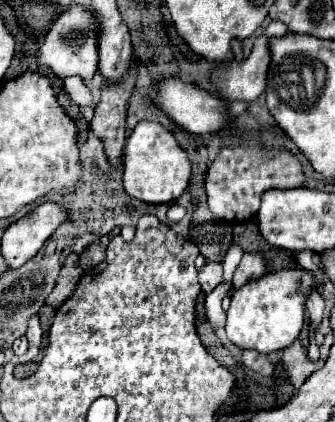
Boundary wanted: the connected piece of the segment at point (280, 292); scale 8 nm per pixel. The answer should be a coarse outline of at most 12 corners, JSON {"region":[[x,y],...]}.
{"region":[[268,272],[232,292],[226,334],[238,348],[288,348],[316,276]]}

